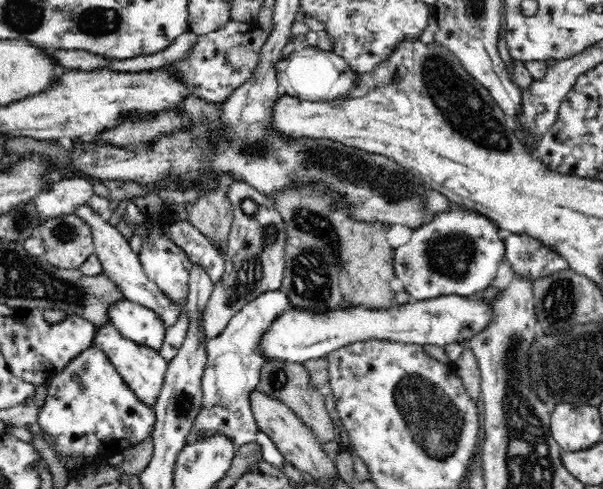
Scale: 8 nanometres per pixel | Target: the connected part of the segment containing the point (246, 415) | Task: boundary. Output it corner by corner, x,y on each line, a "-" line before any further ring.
274,289
256,295
236,315
226,328
209,340
206,345
207,363
201,376
202,404
187,436
186,444
197,439
202,432
224,432
238,446
251,442
262,447
263,459
275,468
284,468
286,460
274,441
256,425
250,408
250,394
257,390
260,368
266,360
256,351
263,332
270,323
290,308
288,295
282,289

